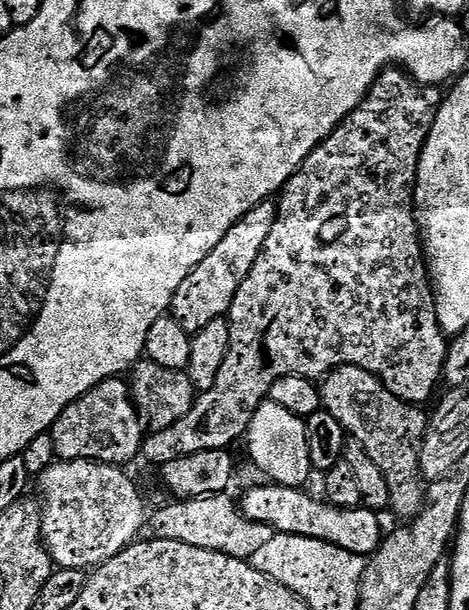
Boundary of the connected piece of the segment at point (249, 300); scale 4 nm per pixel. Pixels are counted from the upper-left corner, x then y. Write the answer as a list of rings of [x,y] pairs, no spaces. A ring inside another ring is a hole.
[[[392,66],[380,73],[373,82],[372,88],[364,95],[364,100],[330,133],[322,143],[311,152],[302,163],[300,169],[284,184],[276,204],[276,221],[270,230],[270,238],[262,246],[250,274],[238,286],[238,294],[234,294],[234,302],[226,317],[230,330],[230,346],[226,354],[226,362],[222,362],[222,370],[218,370],[218,382],[210,386],[210,390],[199,393],[196,405],[186,414],[186,418],[178,418],[174,426],[161,432],[148,432],[142,445],[143,459],[155,466],[162,466],[177,458],[198,454],[199,452],[231,449],[236,439],[243,437],[248,431],[256,407],[269,399],[269,392],[276,380],[287,376],[300,376],[313,382],[349,364],[370,374],[374,374],[402,402],[417,406],[427,405],[432,395],[435,397],[436,383],[441,383],[444,375],[444,363],[448,357],[449,341],[438,322],[436,298],[432,291],[432,282],[428,275],[428,266],[424,259],[424,250],[419,231],[416,227],[414,211],[414,189],[416,186],[416,167],[420,161],[420,152],[424,148],[426,138],[432,129],[436,110],[442,103],[442,92],[439,87],[424,87],[416,83],[407,72]]]

